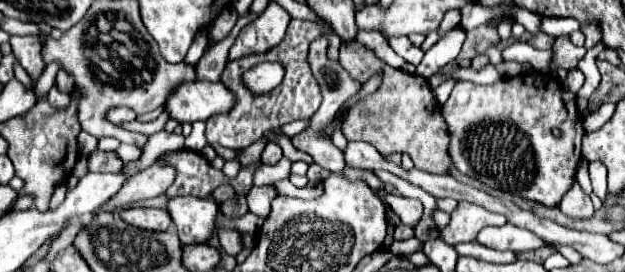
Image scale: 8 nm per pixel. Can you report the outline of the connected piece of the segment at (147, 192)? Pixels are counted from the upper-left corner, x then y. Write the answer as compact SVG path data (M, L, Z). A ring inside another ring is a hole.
M153 163L149 169L143 169L135 173L121 191L101 207L101 211L115 211L121 207L127 207L129 203L157 197L169 189L169 185L175 181L175 169L167 163Z

